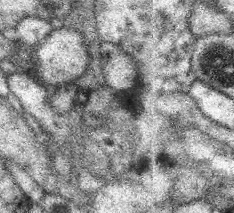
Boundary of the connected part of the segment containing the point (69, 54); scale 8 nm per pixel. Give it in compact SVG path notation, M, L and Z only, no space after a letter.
M64 26L48 33L34 51L34 76L41 83L56 88L74 83L89 65L82 33Z

